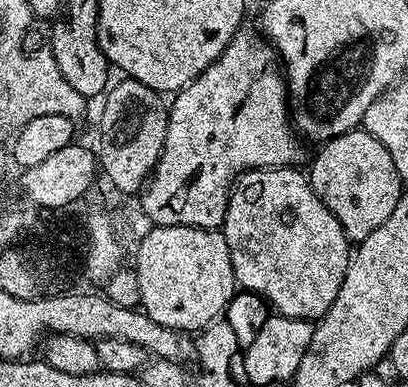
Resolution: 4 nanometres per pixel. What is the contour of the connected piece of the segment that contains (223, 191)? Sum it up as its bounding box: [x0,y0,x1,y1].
[141,28,304,227]

